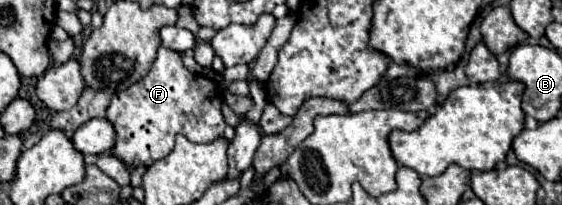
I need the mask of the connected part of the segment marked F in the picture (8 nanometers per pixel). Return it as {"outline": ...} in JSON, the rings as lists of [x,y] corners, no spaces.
{"outline":[[[161,46],[149,74],[129,90],[111,98],[105,118],[113,124],[117,134],[113,156],[133,172],[139,166],[149,168],[153,162],[165,158],[173,150],[177,134],[183,134],[197,144],[213,142],[223,136],[227,126],[221,104],[223,90],[213,78],[191,74],[183,66],[179,52]]]}

